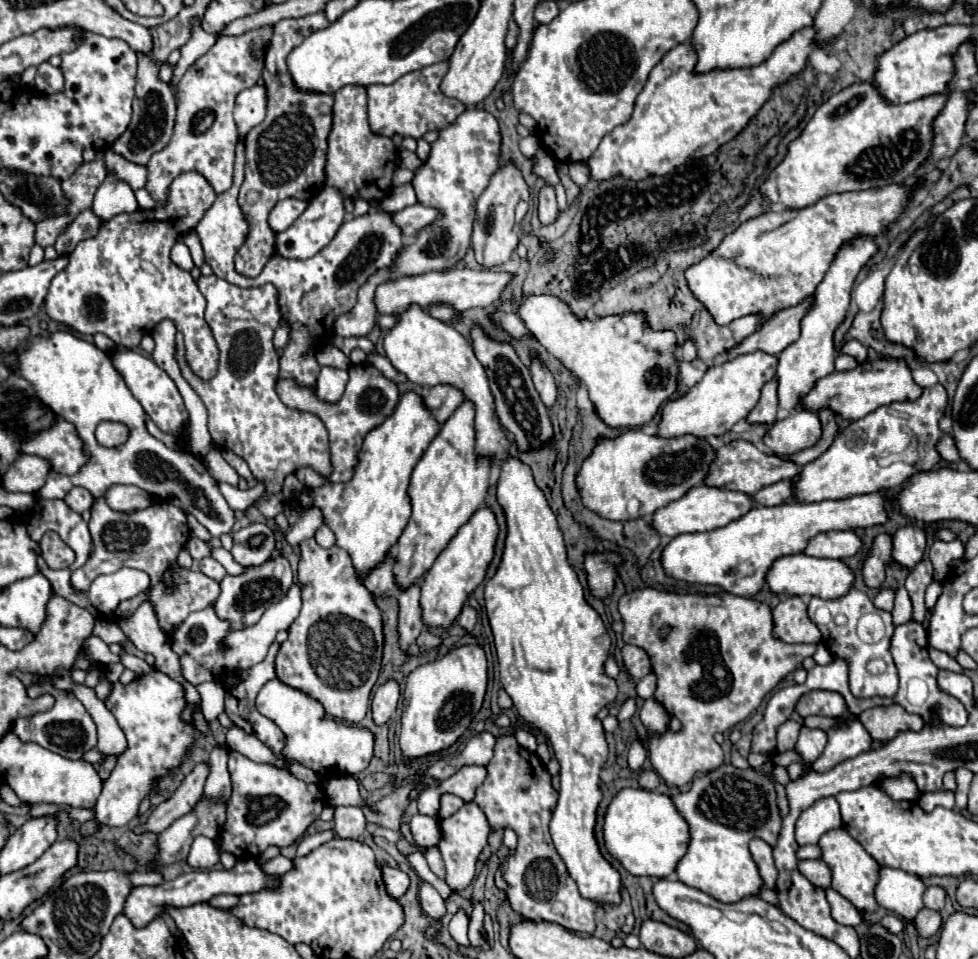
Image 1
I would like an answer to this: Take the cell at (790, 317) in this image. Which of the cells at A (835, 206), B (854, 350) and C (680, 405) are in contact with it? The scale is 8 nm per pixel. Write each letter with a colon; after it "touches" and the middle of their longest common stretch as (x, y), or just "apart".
A: touches (788, 307)
B: apart
C: touches (752, 351)

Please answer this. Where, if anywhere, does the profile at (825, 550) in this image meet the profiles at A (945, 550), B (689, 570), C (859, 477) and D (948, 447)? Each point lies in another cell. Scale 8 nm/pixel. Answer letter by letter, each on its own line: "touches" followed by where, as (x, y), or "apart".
A: apart
B: touches (826, 531)
C: apart
D: apart

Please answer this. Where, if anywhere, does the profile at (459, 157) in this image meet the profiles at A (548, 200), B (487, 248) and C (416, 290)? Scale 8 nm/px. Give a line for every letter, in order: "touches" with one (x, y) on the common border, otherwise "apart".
A: apart
B: touches (477, 202)
C: touches (402, 277)

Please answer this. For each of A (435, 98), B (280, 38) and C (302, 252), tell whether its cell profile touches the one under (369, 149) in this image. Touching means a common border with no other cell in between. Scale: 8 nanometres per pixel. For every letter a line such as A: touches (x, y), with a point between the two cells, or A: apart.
A: touches (368, 119)
B: touches (327, 140)
C: touches (335, 189)

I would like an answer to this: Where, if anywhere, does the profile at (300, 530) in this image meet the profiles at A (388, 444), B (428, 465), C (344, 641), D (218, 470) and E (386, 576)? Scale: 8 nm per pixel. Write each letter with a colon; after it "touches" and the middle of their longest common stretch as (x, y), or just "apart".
A: touches (320, 513)
B: apart
C: touches (304, 539)
D: apart
E: apart

